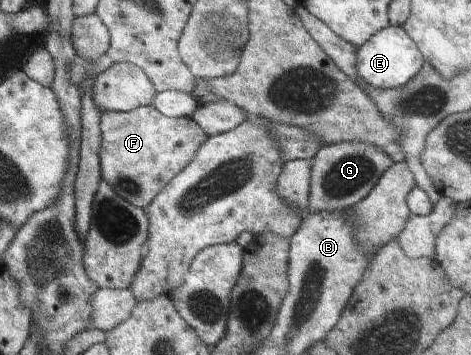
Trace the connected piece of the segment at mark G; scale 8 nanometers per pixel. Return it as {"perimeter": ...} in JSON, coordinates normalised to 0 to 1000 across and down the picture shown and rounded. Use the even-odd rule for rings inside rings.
{"perimeter":[[[766,400],[682,408],[662,448],[654,597],[743,592],[777,558],[834,451],[809,420]]]}

